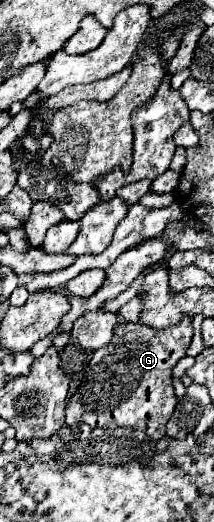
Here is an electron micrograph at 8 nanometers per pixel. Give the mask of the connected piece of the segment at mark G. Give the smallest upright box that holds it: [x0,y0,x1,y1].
[64,315,192,441]

